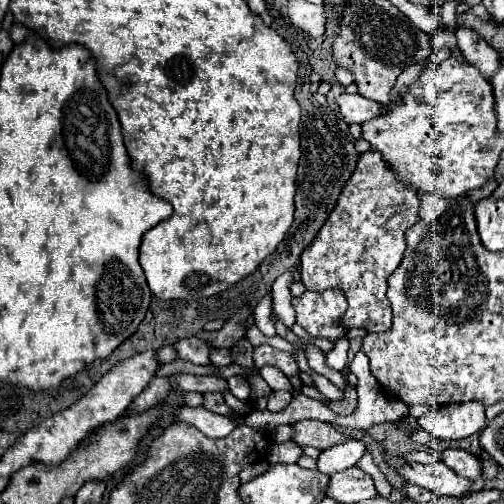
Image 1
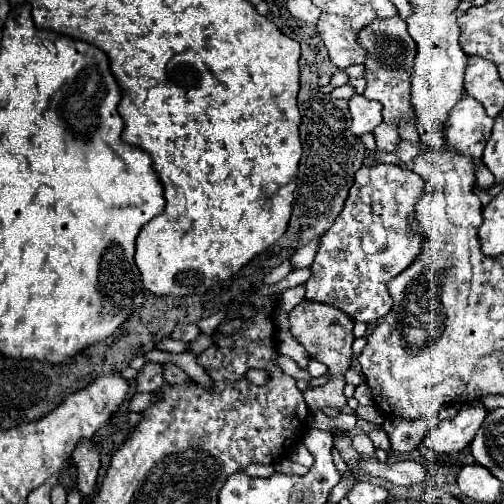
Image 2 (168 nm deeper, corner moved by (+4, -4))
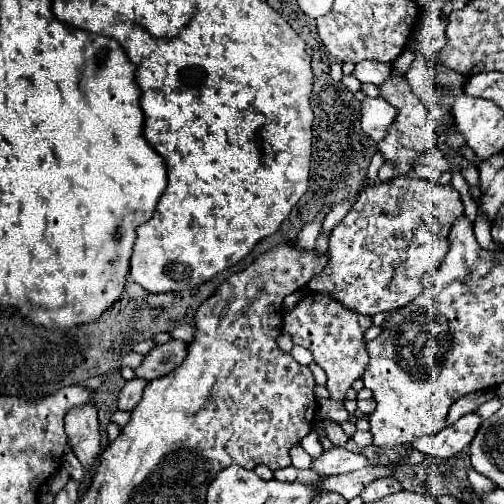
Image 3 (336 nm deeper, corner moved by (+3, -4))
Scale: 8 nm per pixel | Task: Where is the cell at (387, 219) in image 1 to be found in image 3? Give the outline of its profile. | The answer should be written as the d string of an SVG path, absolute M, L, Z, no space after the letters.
M395 175L389 181L379 181L375 185L367 185L351 205L351 211L343 221L335 225L329 233L329 249L327 249L327 265L325 269L309 281L309 289L315 293L325 293L339 301L345 309L351 309L359 315L375 315L399 309L407 305L421 293L419 275L427 271L435 271L439 263L445 259L449 249L447 233L451 223L463 213L463 203L459 193L451 185L431 183L427 179Z

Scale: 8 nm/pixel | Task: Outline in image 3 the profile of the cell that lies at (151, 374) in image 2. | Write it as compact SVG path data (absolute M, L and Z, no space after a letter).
M133 377L131 381L127 381L125 387L119 393L119 409L131 411L141 401L145 385L147 385L147 381L141 379L141 377Z

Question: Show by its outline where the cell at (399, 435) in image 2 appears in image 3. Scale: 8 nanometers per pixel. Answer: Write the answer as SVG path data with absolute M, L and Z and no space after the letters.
M485 389L483 391L478 391L473 393L473 395L466 395L457 399L453 405L451 405L451 409L449 409L449 413L447 413L447 425L451 423L455 423L455 421L459 421L459 417L461 415L465 415L465 413L471 413L471 411L475 411L481 403L484 403L495 397L495 389Z

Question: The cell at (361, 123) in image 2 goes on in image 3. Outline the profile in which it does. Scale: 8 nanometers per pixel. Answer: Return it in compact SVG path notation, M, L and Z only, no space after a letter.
M365 97L361 101L361 131L373 141L379 141L387 133L387 127L393 123L395 115L397 111L383 99Z

